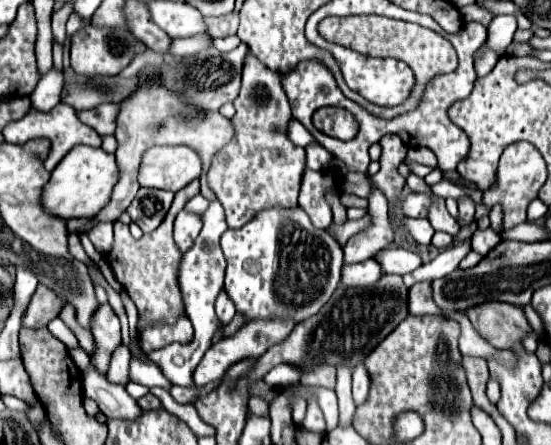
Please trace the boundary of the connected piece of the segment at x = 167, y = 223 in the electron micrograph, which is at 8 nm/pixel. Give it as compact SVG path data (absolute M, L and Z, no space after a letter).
M199 181L189 183L179 191L173 199L173 205L163 219L163 223L149 235L143 235L141 239L133 239L128 225L115 221L115 241L111 251L107 253L109 265L117 271L119 265L119 283L127 291L127 295L133 299L133 303L139 309L139 323L143 319L175 319L175 315L183 313L183 303L179 299L179 287L175 283L175 263L179 263L181 253L173 243L173 221L177 213L185 207L189 199L193 199L199 193Z

